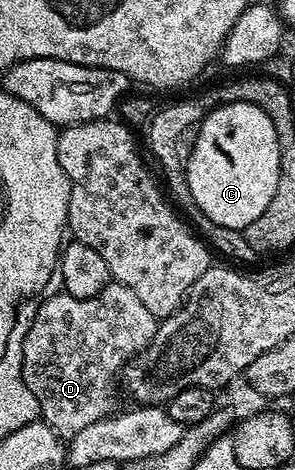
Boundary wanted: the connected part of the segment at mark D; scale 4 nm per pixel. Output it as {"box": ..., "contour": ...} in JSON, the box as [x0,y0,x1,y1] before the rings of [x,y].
{"box":[23,283,157,439],"contour":[[[112,283],[106,285],[105,288],[95,297],[89,299],[77,299],[70,297],[66,291],[59,291],[56,297],[51,297],[39,310],[36,311],[35,317],[30,318],[31,326],[27,332],[27,338],[23,344],[23,371],[29,378],[30,384],[41,394],[41,417],[46,421],[60,438],[70,439],[75,437],[79,431],[84,430],[85,427],[91,423],[97,423],[108,416],[112,412],[111,404],[115,401],[115,376],[122,374],[126,370],[130,361],[138,357],[147,345],[153,339],[155,330],[157,328],[157,319],[149,311],[149,307],[145,307],[145,303],[138,298],[134,290],[130,289],[128,285],[120,285]]]}

